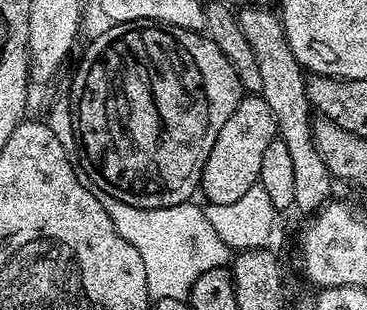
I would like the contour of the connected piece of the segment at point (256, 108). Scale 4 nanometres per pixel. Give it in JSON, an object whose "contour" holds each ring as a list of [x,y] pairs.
{"contour":[[[246,96],[228,116],[224,128],[220,128],[220,136],[216,136],[216,144],[212,144],[212,152],[204,164],[201,193],[206,193],[206,202],[210,204],[232,204],[232,200],[240,200],[248,188],[258,185],[260,163],[268,144],[278,133],[278,125],[272,116],[272,108],[260,96]]]}

